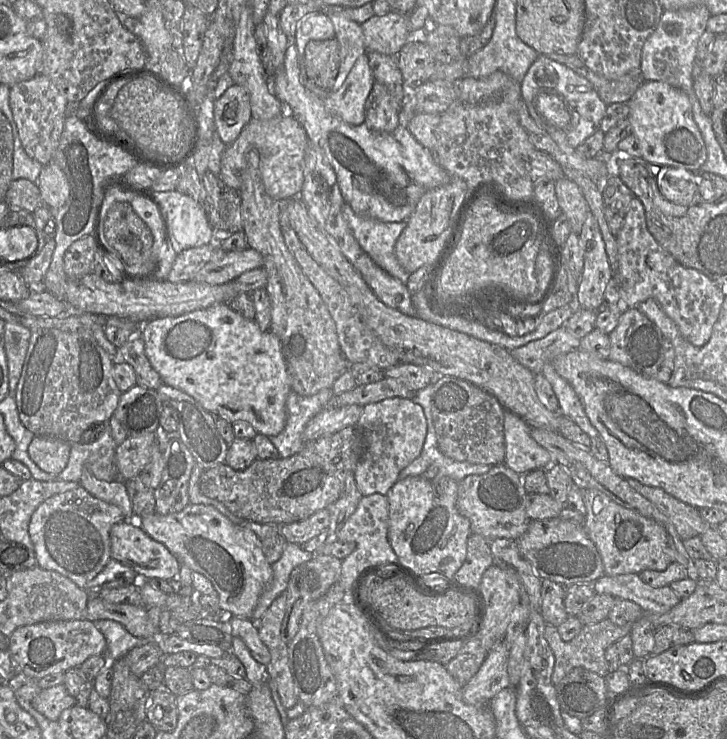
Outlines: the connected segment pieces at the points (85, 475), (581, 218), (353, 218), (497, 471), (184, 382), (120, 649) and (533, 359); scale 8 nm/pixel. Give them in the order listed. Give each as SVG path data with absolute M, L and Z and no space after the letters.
M84 465L79 483L93 497L119 507L125 520L132 519L132 505L123 482L98 480Z
M567 177L556 182L556 196L562 213L571 225L571 232L580 234L590 212L589 205L579 186Z
M348 204L343 205L343 214L360 246L372 260L392 277L407 284L410 274L395 256L395 244L407 221L382 222L360 216Z
M505 464L493 466L482 475L470 475L459 482L457 507L470 522L471 532L490 541L497 538L516 540L531 521L526 514L527 492L523 477Z
M222 303L205 309L195 310L181 316L151 319L142 324L141 335L144 340L145 355L152 368L160 375L164 385L171 386L188 394L211 415L218 415L231 423L236 421L249 422L259 434L272 437L278 435L284 429L287 420L286 400L292 389L282 353L281 343L278 337L270 330L262 331L255 320L244 318L234 311L229 303Z
M98 620L93 623L105 637L107 649L104 655L109 663L124 658L133 648L143 646L150 641L131 635L123 625L113 620Z
M561 326L544 338L510 350L510 354L517 362L536 374L557 356L579 349L580 341L581 339Z

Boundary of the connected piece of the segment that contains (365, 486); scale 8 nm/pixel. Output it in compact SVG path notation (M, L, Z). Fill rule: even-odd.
M388 398L364 406L356 426L362 432L365 447L354 472L357 487L363 496L375 493L387 495L398 481L400 472L423 450L427 435L424 410L412 399Z

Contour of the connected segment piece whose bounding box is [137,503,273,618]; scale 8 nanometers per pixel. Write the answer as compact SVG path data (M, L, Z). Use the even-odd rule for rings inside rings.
M191 503L180 512L169 515L155 512L138 518L137 523L149 537L162 543L181 565L204 575L212 583L224 613L251 618L261 593L273 578L272 565L266 560L262 550L262 540L252 530L234 524L213 506Z

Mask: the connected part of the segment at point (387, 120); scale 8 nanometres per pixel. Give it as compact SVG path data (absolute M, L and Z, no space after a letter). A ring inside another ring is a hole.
M376 81L365 104L364 124L381 133L391 133L400 125L398 105L385 86Z

